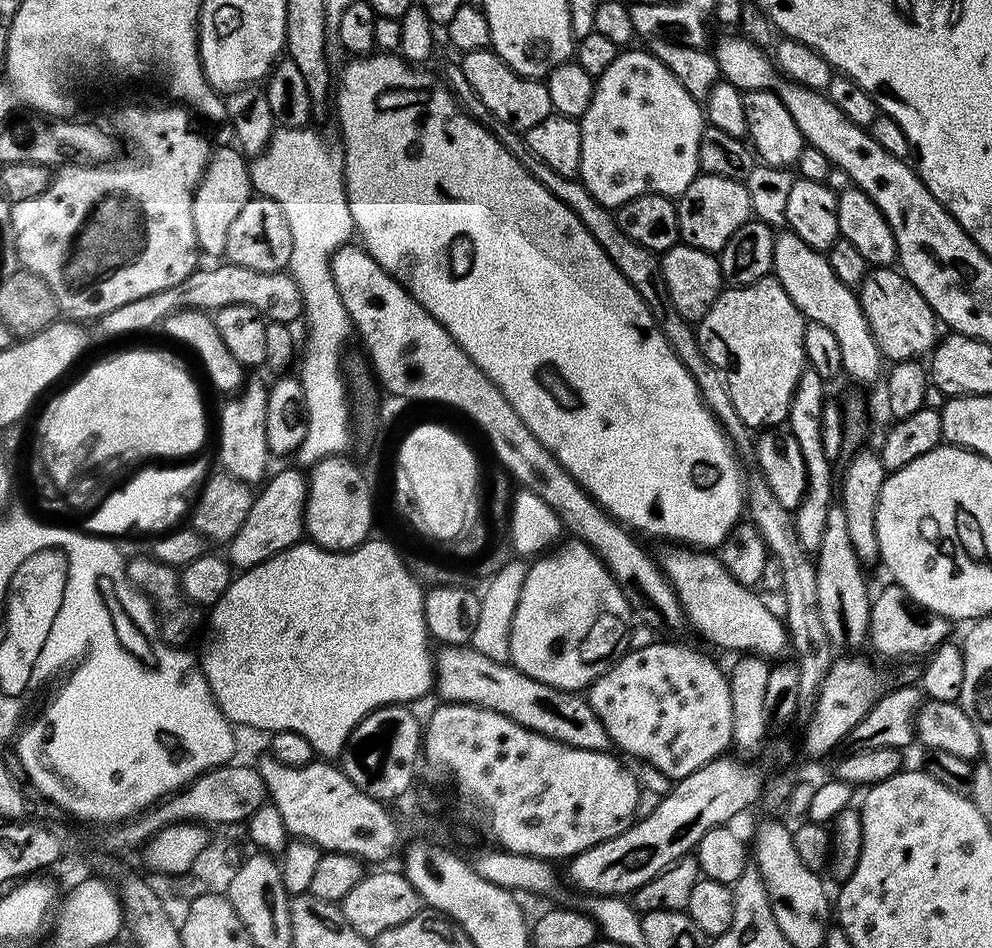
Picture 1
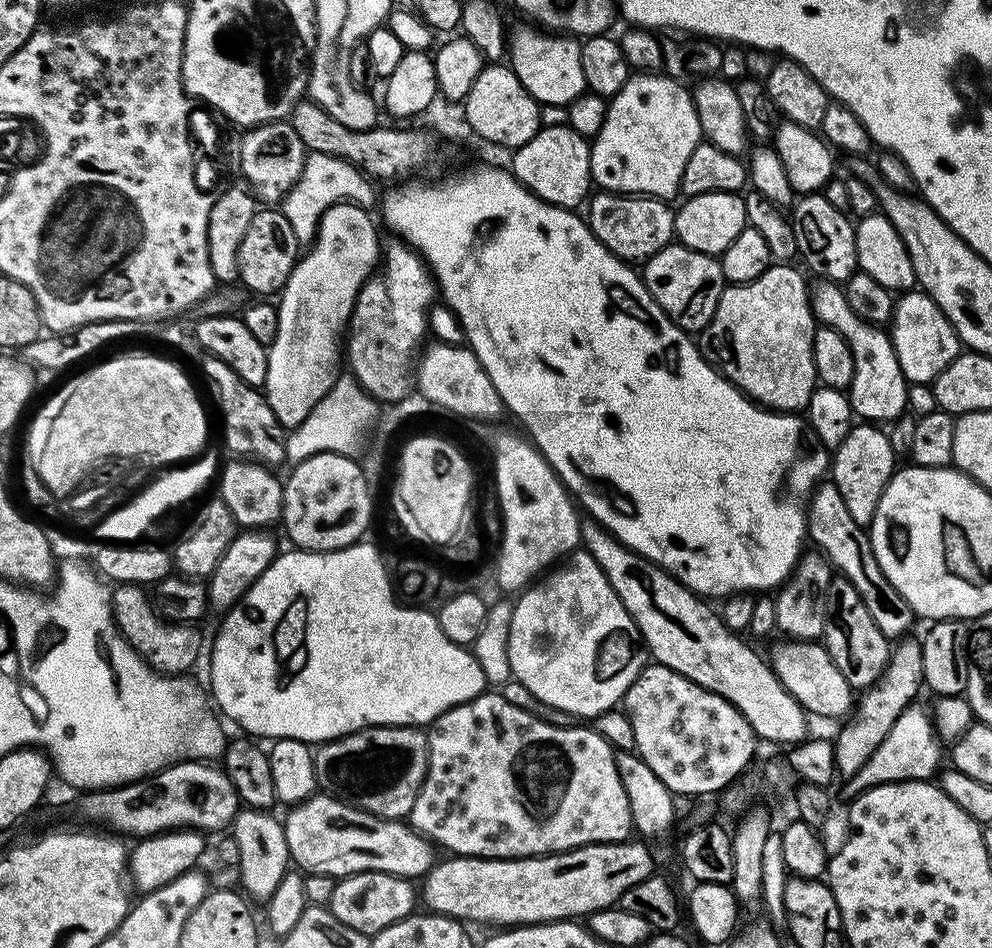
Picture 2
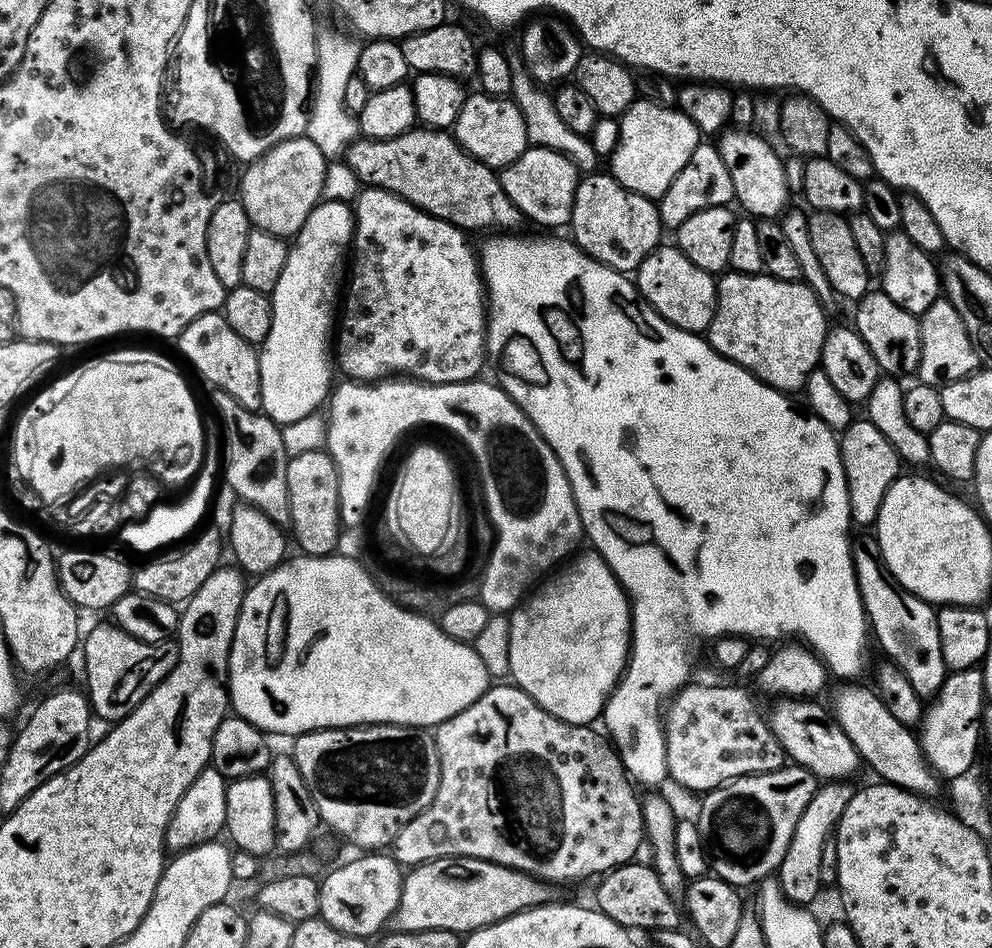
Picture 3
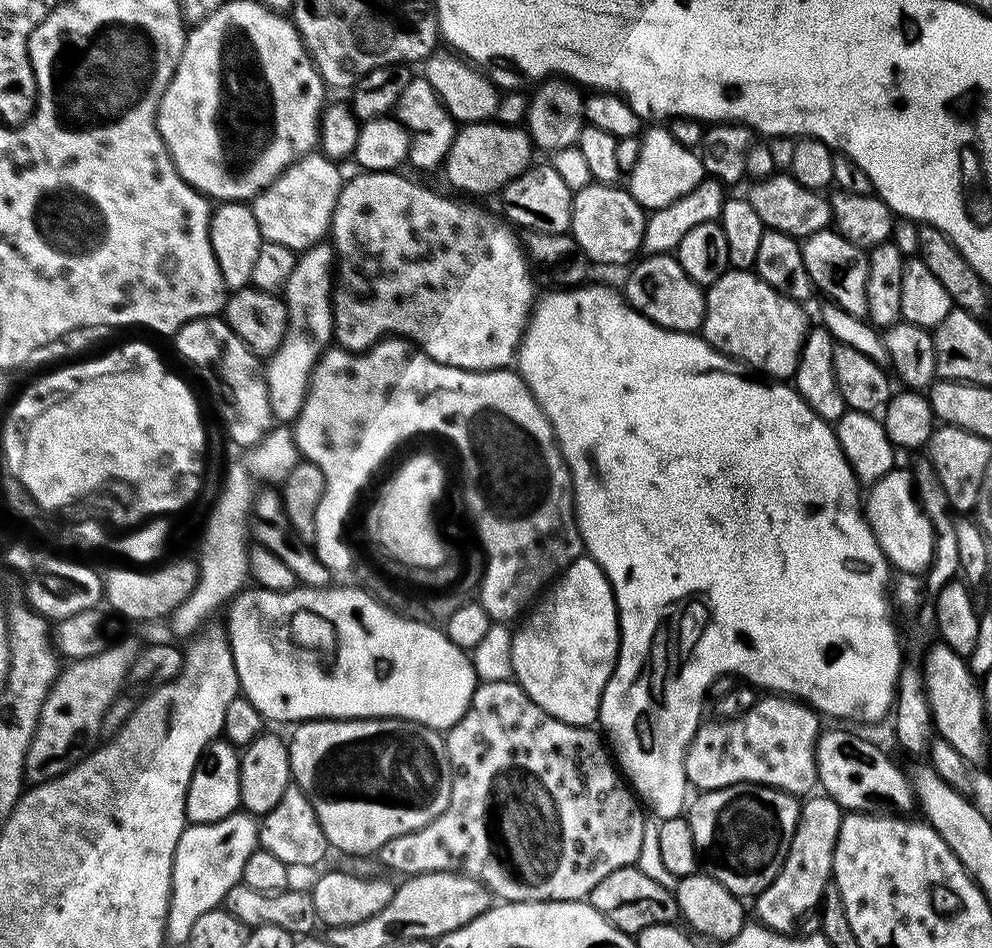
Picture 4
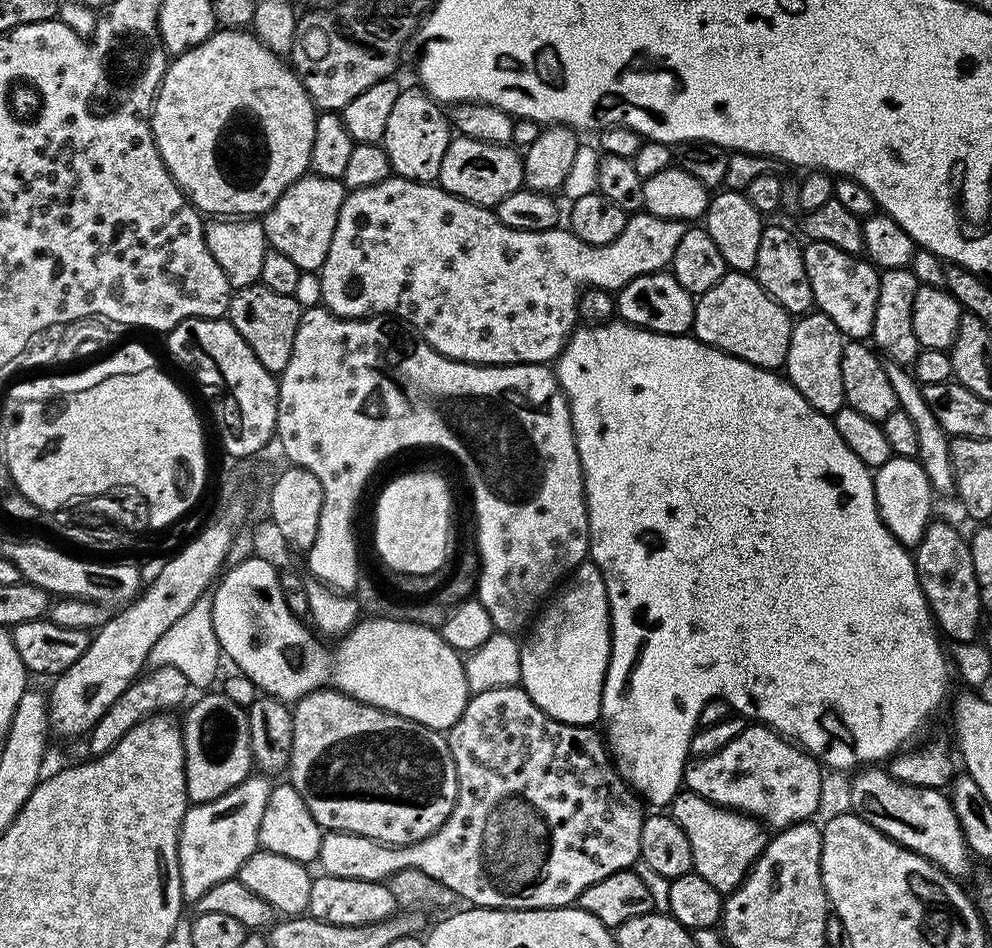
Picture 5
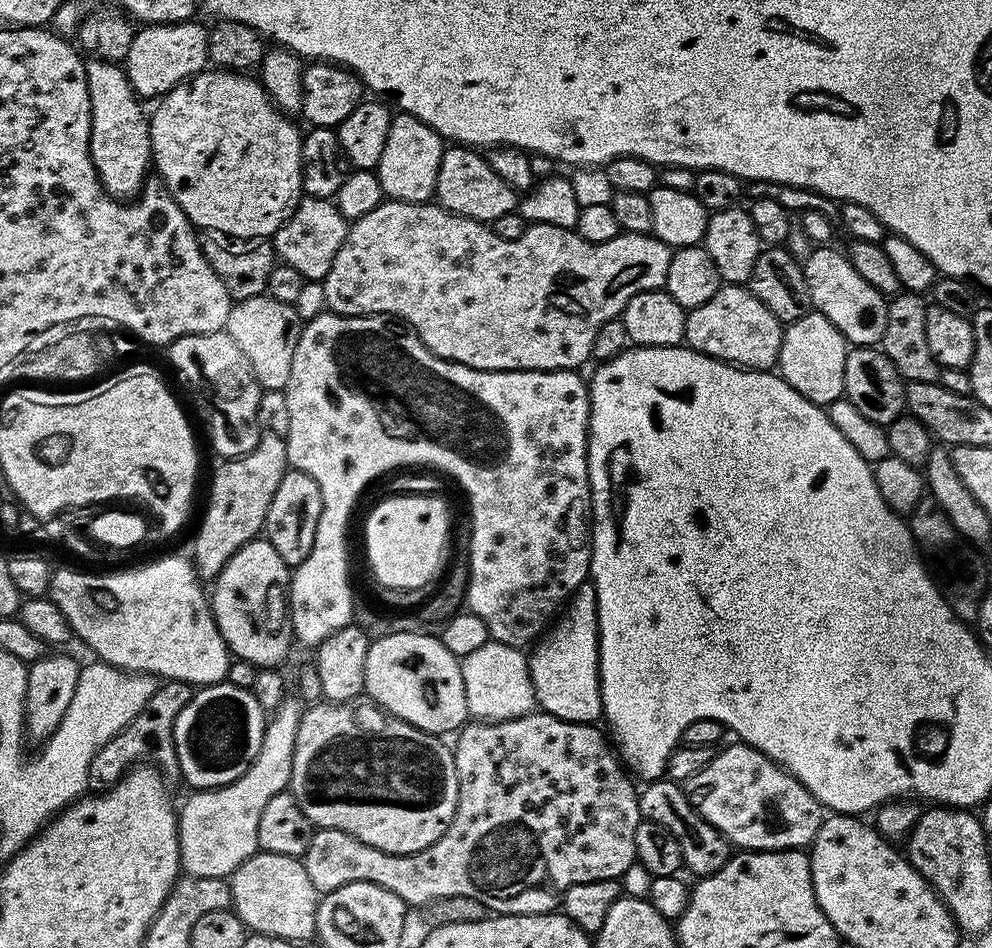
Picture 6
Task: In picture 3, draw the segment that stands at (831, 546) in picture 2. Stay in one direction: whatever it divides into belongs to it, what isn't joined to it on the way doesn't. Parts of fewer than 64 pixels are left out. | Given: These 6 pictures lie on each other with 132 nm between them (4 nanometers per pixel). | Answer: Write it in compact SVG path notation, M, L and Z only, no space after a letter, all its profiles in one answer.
M857 547L852 553L852 564L856 568L856 584L860 588L860 601L864 603L864 614L868 618L871 635L880 643L887 659L903 672L910 686L921 698L932 698L941 691L946 669L940 639L936 608L926 600L920 600L893 580L879 555Z

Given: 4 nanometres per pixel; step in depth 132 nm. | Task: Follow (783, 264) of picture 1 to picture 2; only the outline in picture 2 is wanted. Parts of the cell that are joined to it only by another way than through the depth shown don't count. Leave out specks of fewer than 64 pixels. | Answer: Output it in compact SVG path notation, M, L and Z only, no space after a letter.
M820 282L811 289L812 314L823 327L838 330L854 354L854 378L846 390L853 413L864 422L891 422L905 415L908 406L908 386L902 366L898 366L898 354L894 354L892 337L883 327L868 324L846 302L844 289L836 282Z

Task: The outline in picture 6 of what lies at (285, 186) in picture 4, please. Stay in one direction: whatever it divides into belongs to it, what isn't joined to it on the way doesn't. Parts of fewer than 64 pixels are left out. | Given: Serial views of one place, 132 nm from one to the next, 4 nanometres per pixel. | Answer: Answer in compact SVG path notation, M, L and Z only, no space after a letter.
M304 198L295 205L292 216L275 234L274 247L276 255L283 263L294 266L305 281L320 282L328 272L330 262L334 262L334 254L342 246L348 233L349 221L338 211L331 199Z

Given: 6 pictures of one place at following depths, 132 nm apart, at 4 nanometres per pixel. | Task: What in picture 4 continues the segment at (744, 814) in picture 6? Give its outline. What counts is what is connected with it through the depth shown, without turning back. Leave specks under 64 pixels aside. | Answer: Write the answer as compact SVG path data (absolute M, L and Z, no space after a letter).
M768 694L757 699L756 704L740 717L709 719L709 724L707 721L697 728L692 745L688 748L688 757L684 760L687 783L705 792L735 784L765 784L771 788L780 788L797 798L807 797L813 791L811 788L815 789L818 784L816 742L822 731L819 719L821 717L807 703L783 694Z

